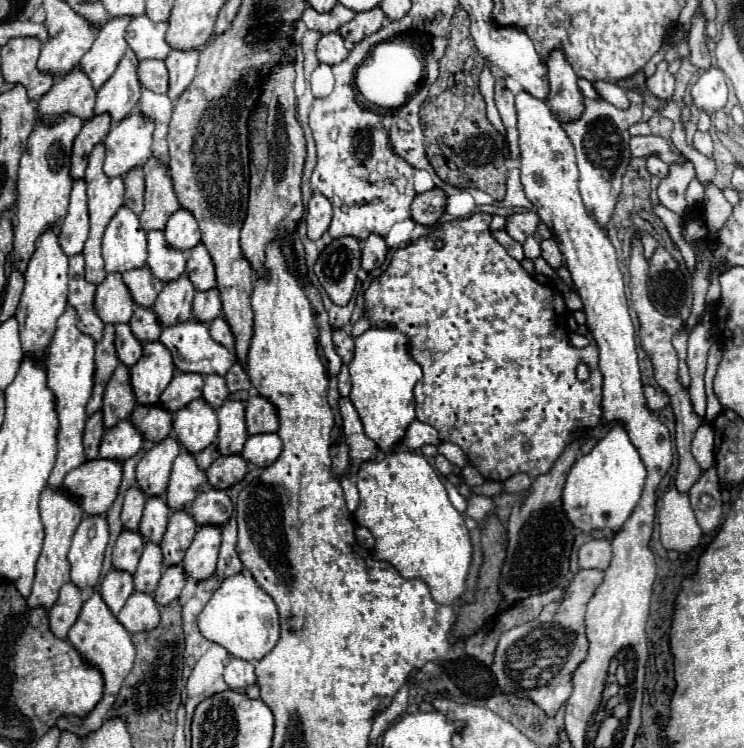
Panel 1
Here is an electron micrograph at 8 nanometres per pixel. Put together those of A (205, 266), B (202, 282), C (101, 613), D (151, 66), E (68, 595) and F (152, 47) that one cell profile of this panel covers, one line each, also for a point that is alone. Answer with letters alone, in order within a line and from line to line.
A B
C
D
E
F

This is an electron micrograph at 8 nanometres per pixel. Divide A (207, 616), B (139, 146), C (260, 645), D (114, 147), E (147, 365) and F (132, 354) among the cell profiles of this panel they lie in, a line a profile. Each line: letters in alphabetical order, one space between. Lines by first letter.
A C
B D
E
F

